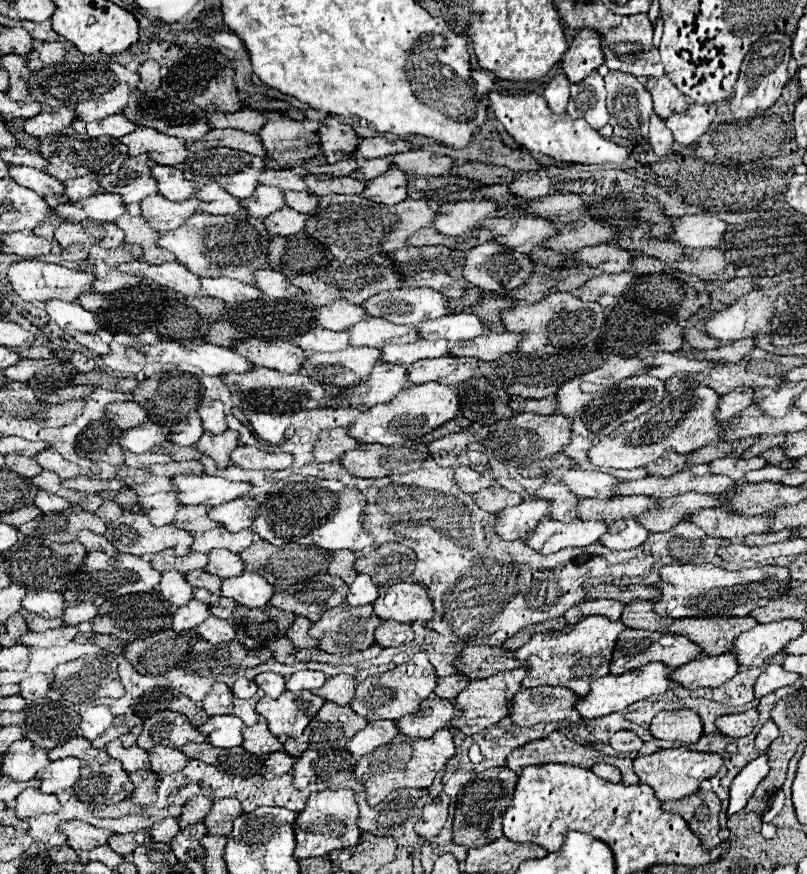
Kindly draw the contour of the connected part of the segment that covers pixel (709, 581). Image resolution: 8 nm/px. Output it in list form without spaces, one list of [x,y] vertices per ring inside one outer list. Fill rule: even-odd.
[[[671,564],[661,568],[661,580],[655,584],[659,588],[659,598],[655,600],[653,612],[669,618],[693,618],[693,616],[747,616],[751,610],[765,606],[769,600],[783,596],[789,590],[789,570],[783,566],[763,566],[763,568],[747,568],[747,570],[721,570],[715,566],[689,566],[689,564]]]

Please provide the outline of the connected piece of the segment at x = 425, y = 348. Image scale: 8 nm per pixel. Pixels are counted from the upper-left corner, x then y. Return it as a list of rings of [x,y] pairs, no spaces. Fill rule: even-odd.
[[[423,340],[407,344],[387,344],[381,348],[381,360],[387,364],[413,364],[423,358],[439,358],[449,354],[447,340]]]

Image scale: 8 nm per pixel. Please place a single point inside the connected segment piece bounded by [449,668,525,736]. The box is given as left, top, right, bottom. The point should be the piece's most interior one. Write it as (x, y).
(483, 703)

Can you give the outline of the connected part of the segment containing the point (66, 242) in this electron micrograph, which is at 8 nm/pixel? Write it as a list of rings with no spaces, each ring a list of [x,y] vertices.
[[[85,220],[81,224],[61,224],[55,234],[55,242],[61,246],[61,256],[67,262],[81,262],[89,254],[93,244],[101,248],[119,248],[125,234],[113,222],[95,222]]]

